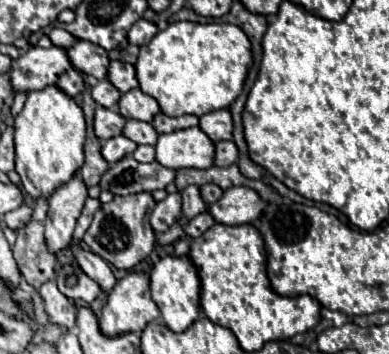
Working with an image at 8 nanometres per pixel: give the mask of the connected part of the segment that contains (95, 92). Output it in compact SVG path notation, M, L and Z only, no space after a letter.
M100 80L94 88L92 88L92 98L96 104L104 106L104 108L114 108L120 100L120 92L108 82L108 80Z

